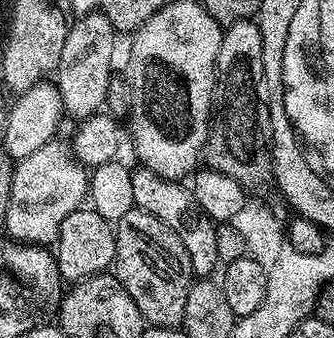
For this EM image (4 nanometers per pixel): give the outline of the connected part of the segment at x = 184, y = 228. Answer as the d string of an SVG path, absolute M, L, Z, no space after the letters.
M145 168L131 169L130 174L132 200L135 207L156 216L164 224L168 224L168 228L172 228L172 232L176 232L176 236L180 236L180 244L184 244L184 252L188 252L191 275L202 280L209 279L213 275L210 273L214 269L217 271L220 266L218 261L220 248L216 244L218 226L206 215L204 208L200 208L200 204L196 204L193 189L181 181L165 178Z

